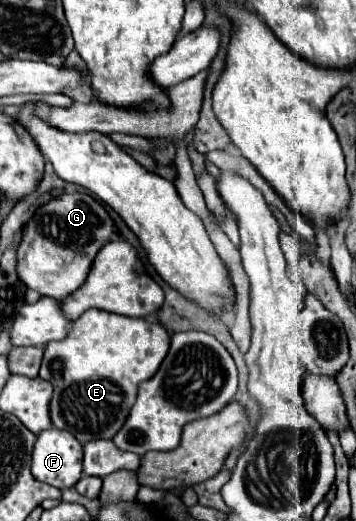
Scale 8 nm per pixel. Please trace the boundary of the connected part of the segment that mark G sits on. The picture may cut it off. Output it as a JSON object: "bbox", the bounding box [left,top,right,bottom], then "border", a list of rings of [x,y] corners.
{"bbox":[17,191,113,301],"border":[[[83,191],[63,193],[59,199],[37,207],[25,223],[17,249],[17,275],[27,289],[61,301],[83,285],[97,251],[109,243],[111,233],[113,221],[99,201]]]}

